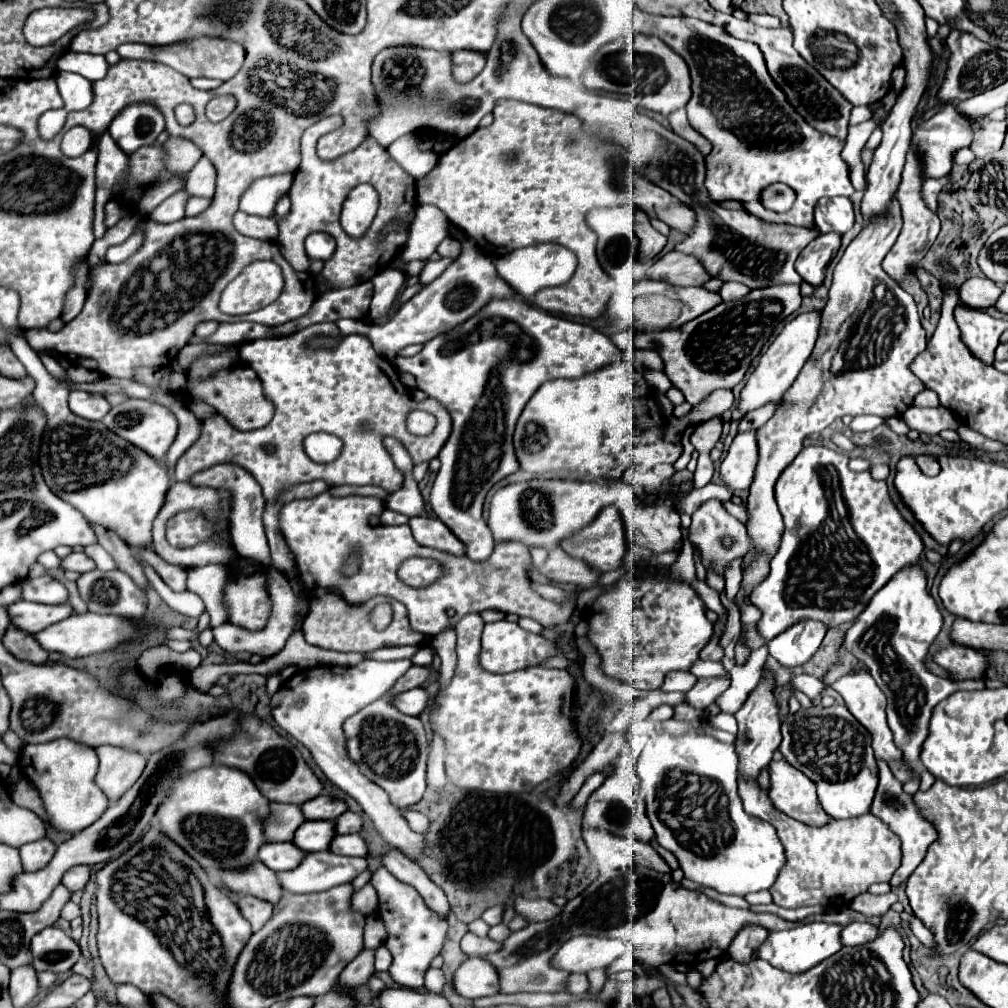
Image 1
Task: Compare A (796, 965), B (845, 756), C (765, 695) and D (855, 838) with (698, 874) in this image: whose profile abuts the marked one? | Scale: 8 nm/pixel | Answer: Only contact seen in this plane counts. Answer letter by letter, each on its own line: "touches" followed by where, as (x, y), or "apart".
A: apart
B: apart
C: touches (737, 761)
D: touches (766, 822)

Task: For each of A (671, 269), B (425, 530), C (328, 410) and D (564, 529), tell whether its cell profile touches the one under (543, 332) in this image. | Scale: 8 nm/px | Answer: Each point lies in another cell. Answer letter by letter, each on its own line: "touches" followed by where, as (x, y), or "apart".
A: apart
B: touches (454, 534)
C: touches (450, 418)
D: touches (491, 532)

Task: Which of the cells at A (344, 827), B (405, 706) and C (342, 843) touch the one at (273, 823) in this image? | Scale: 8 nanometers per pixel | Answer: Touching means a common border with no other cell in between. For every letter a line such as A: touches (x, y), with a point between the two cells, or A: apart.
A: apart
B: apart
C: apart

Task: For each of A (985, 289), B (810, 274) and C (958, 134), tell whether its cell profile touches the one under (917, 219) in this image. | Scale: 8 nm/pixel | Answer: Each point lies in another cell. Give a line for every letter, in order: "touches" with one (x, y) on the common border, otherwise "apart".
A: apart
B: apart
C: touches (918, 162)

